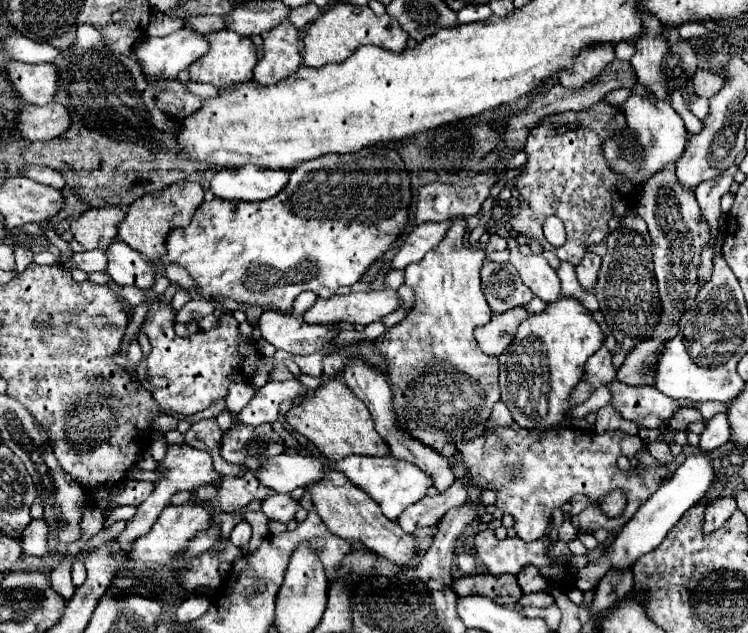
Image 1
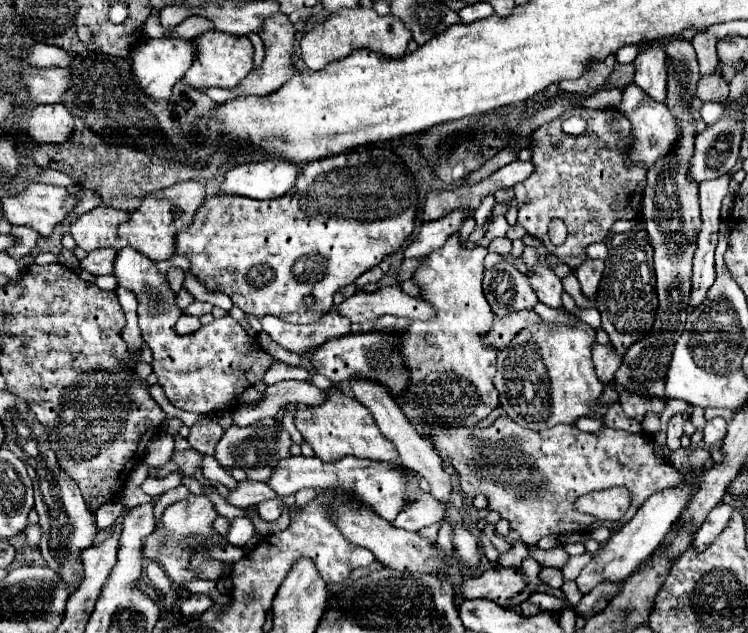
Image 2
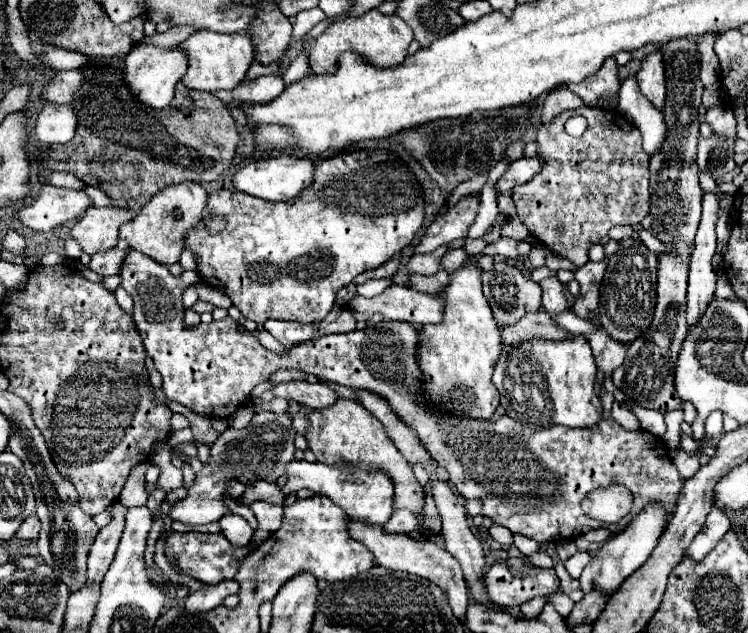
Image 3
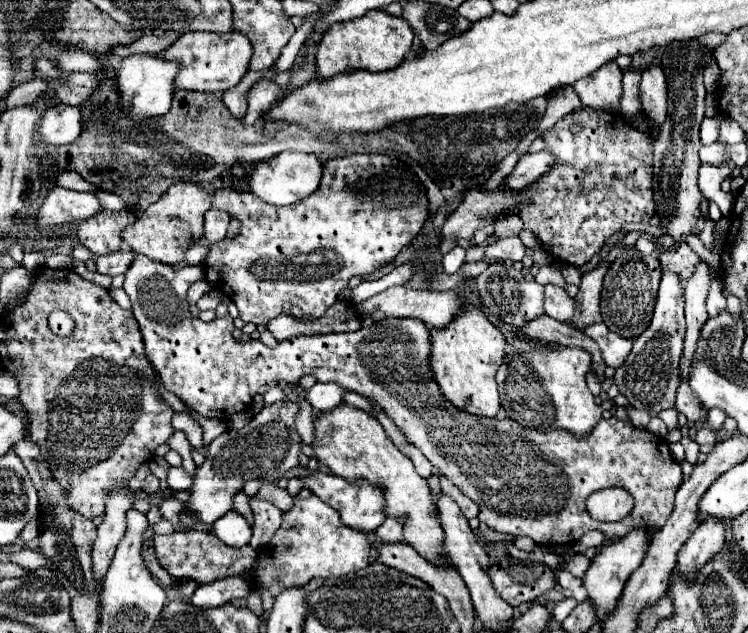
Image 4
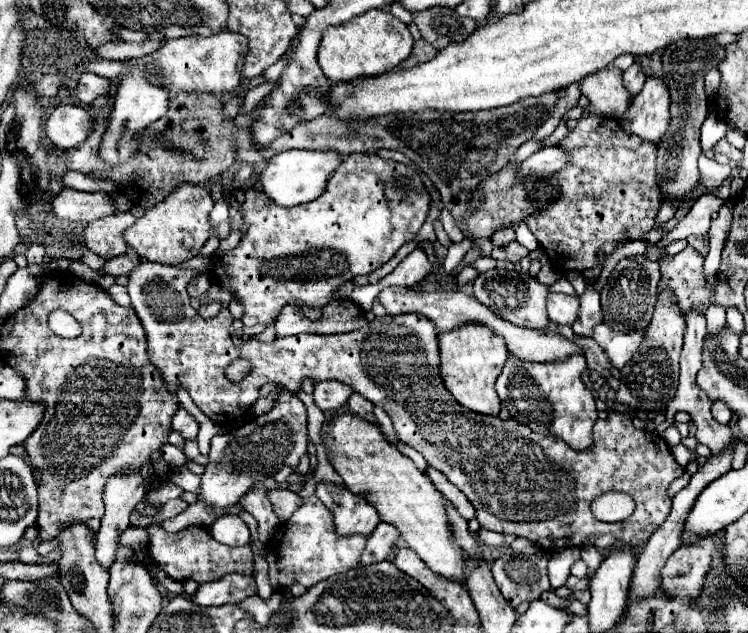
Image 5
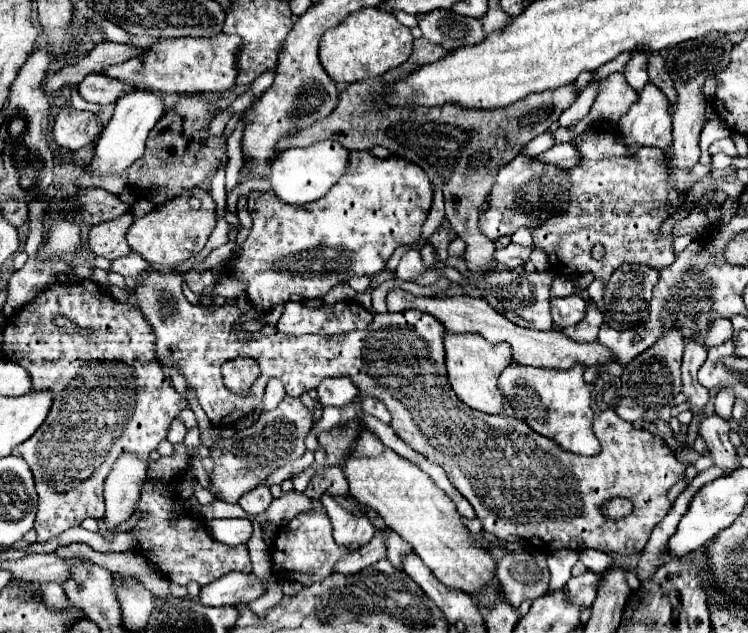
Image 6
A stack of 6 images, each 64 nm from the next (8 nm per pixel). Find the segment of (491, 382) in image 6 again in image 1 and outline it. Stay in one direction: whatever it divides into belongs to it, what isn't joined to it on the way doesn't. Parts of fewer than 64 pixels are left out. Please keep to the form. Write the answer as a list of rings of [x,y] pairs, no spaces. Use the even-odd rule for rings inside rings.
[[[456,218],[438,248],[430,250],[420,262],[406,268],[406,284],[416,294],[414,310],[410,310],[400,324],[390,328],[384,340],[376,340],[376,346],[380,348],[380,354],[388,364],[386,376],[392,384],[394,410],[398,414],[400,426],[446,458],[456,454],[450,438],[454,434],[464,434],[474,424],[486,422],[492,414],[492,406],[500,400],[498,360],[484,354],[474,340],[474,330],[492,318],[492,310],[488,308],[488,302],[480,288],[480,270],[486,252],[482,248],[466,248],[462,244],[464,234],[466,222],[464,218]]]

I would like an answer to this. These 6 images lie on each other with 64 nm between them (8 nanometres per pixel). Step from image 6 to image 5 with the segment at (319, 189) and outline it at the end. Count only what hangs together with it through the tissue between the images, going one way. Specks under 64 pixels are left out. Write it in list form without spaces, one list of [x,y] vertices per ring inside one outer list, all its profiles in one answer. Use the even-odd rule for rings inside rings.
[[[286,150],[268,160],[266,170],[260,176],[262,190],[272,196],[272,200],[280,206],[296,206],[316,200],[324,194],[330,176],[338,170],[342,156],[334,150],[316,152],[316,150]]]

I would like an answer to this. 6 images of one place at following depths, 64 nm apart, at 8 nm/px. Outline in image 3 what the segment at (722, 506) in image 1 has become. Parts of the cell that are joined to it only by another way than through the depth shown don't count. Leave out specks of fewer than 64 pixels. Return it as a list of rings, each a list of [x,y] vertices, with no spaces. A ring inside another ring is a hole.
[[[714,508],[708,514],[702,530],[696,534],[696,538],[692,540],[692,544],[686,548],[686,556],[690,560],[704,560],[704,556],[710,550],[716,548],[716,544],[724,538],[724,534],[728,530],[730,530],[730,520],[728,520],[726,512],[720,510],[720,508]]]

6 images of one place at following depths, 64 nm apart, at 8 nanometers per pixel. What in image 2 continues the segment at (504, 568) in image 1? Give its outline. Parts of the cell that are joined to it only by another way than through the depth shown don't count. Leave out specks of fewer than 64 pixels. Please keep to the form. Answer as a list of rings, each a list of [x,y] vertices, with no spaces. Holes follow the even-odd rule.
[[[516,542],[508,552],[502,554],[500,562],[494,564],[494,566],[520,566],[522,560],[528,558],[528,556],[530,556],[530,554],[528,554],[528,548],[526,548],[524,544],[520,544],[520,542]]]

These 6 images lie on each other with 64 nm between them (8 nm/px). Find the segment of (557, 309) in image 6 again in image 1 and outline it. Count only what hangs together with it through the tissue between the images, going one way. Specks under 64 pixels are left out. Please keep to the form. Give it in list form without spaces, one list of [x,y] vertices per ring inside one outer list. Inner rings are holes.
[[[510,240],[510,262],[540,300],[552,304],[560,298],[560,280],[544,256],[524,256],[518,250],[518,242]]]

